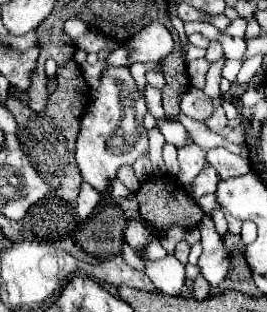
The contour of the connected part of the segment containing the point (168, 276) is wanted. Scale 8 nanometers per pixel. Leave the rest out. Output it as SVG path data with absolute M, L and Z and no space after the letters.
M165 257L161 261L149 261L145 265L147 277L165 295L179 295L185 283L185 265L175 257Z

